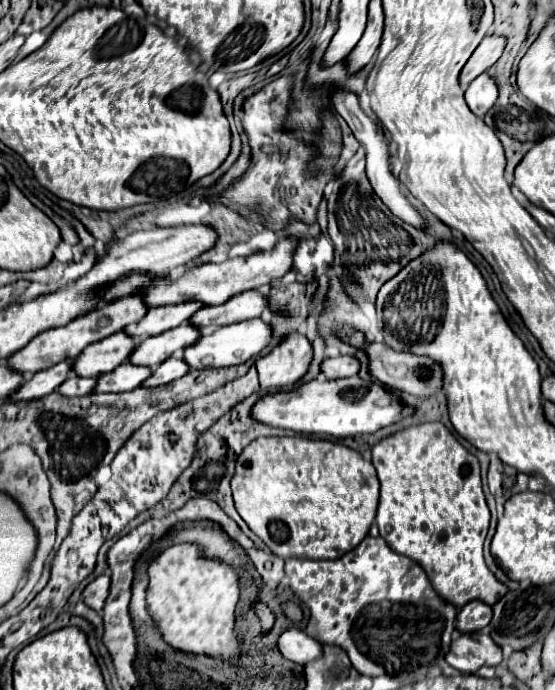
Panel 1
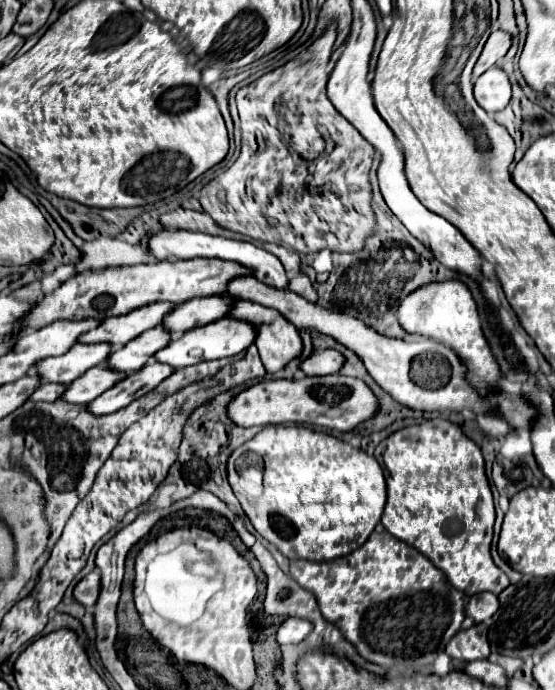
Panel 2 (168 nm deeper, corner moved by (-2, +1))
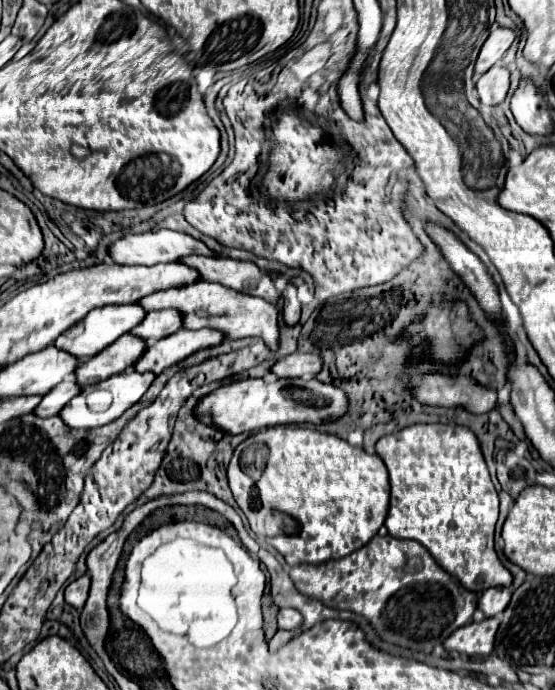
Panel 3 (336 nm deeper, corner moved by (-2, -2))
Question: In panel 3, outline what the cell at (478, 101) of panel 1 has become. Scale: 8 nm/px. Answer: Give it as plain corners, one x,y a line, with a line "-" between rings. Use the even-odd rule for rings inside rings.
503,62
493,64
479,80
477,80
477,92
479,100
485,106
501,104
509,92
509,70
503,66

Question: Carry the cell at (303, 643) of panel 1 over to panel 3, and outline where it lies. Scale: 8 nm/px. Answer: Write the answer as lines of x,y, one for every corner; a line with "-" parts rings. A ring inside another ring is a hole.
281,608
279,614
277,614
277,620
279,620
279,628
281,630
291,630
295,626
299,626
303,622
301,614
293,608

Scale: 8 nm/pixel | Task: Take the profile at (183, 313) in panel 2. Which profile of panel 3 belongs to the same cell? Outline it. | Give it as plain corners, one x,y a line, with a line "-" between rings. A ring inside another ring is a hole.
153,310
145,314
141,326
129,330
129,334
143,338
147,344
153,344
181,328
181,314
177,310

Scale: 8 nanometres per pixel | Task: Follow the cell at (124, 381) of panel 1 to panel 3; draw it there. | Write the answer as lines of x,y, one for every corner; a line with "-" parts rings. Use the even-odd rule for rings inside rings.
73,376
65,378
63,382
59,382
53,390
49,390
49,394
43,396
43,400
37,404
37,408
33,410
39,418
49,418
55,416
73,396
77,396
81,390
75,382

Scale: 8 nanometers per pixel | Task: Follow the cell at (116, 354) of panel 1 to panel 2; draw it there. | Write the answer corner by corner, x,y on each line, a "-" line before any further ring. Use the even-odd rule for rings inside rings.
77,343
65,355
37,363
37,373
43,381
69,385
89,367
103,365
111,353
113,347
109,347
109,343

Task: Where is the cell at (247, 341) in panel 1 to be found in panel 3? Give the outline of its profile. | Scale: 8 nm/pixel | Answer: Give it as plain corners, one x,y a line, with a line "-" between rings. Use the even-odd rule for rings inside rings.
177,330
169,338
161,338
161,342
149,346
145,354
141,354
139,362
133,364
137,372
153,372
161,374
165,368
185,360
197,350
211,348
223,340
223,334
217,330

